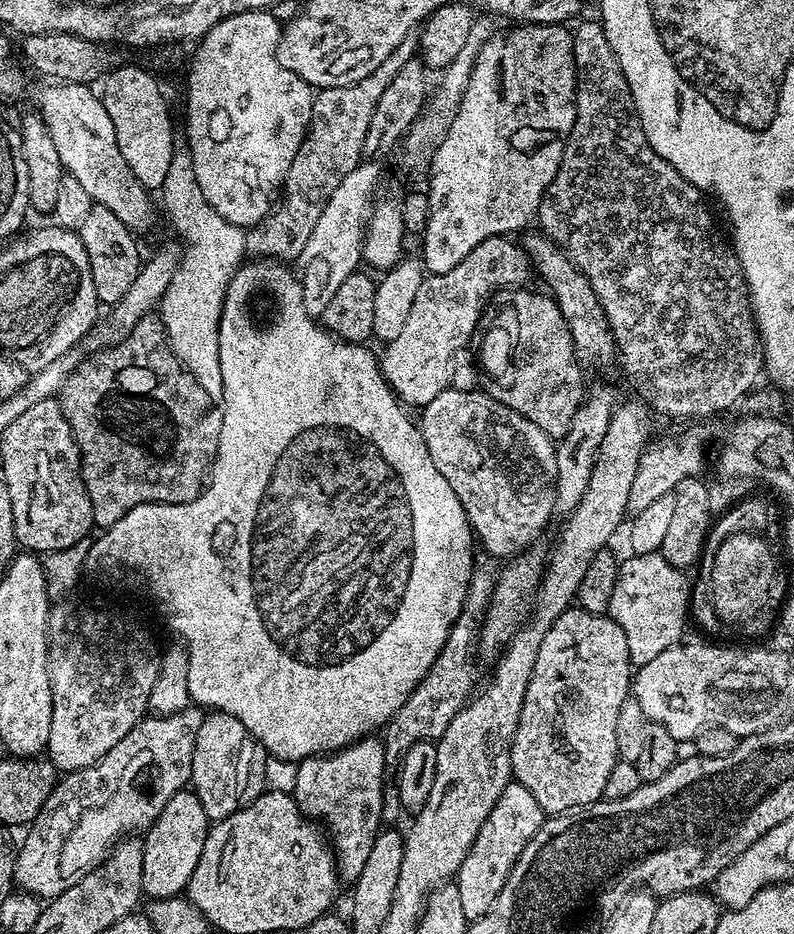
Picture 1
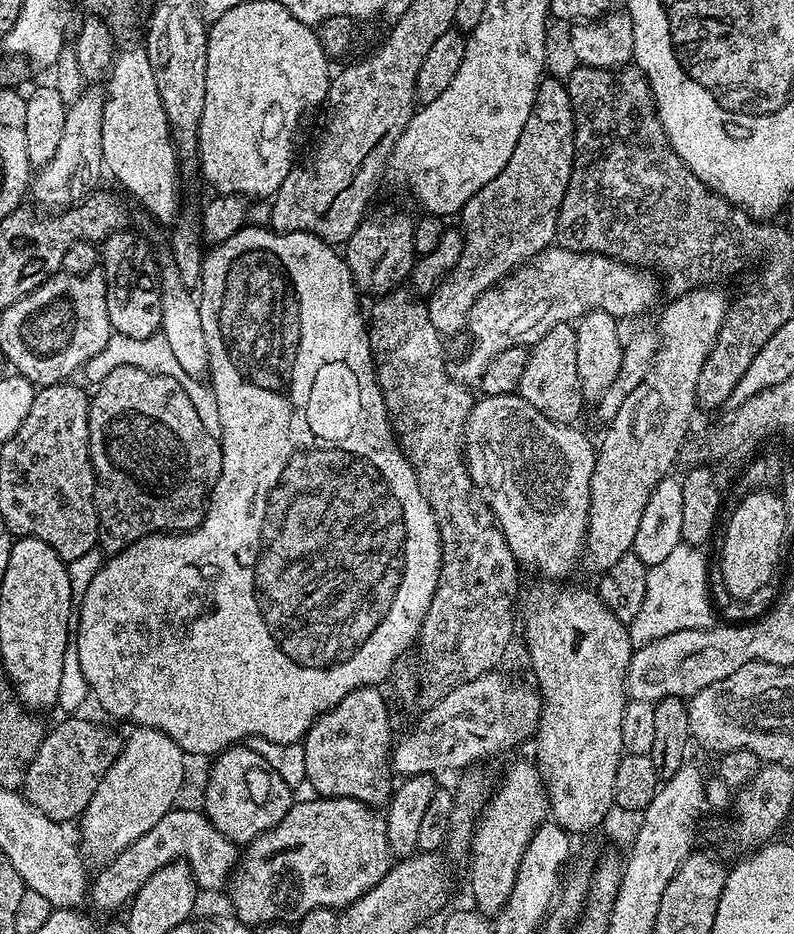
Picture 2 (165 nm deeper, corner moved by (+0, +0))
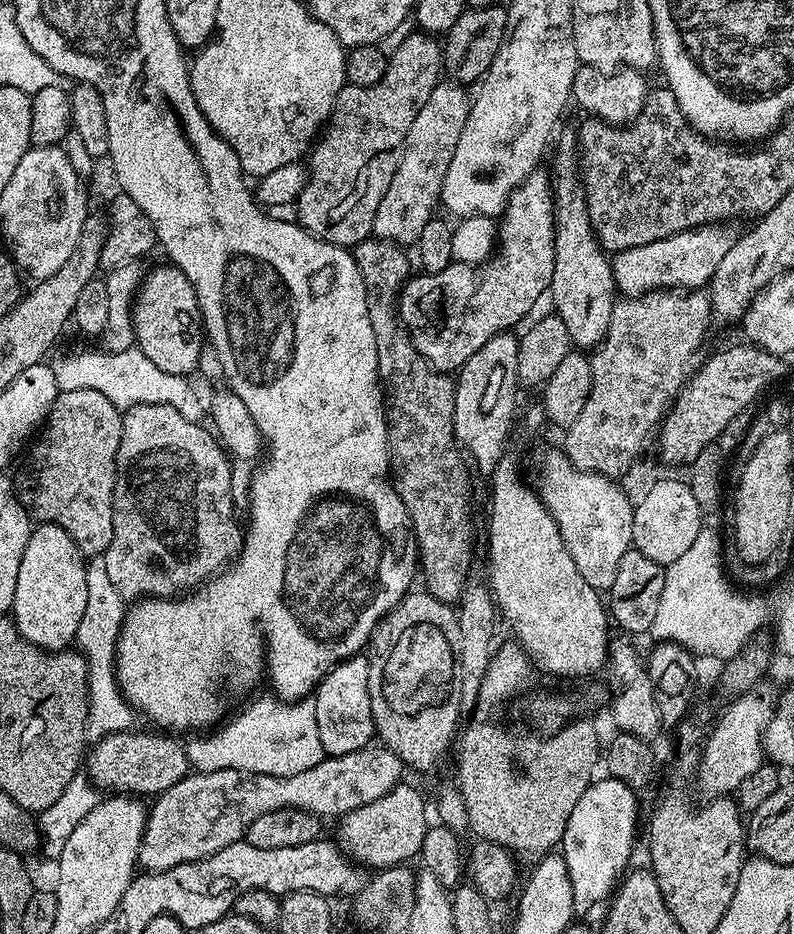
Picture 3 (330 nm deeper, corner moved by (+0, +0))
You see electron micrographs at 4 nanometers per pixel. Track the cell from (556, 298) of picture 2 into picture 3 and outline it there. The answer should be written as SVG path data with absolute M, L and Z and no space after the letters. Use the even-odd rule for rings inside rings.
M707 224L658 242L646 242L646 246L634 246L625 252L617 252L611 257L617 293L627 298L661 290L703 289L711 284L714 270L718 270L730 246L734 246L737 235L737 229L732 229L732 226Z

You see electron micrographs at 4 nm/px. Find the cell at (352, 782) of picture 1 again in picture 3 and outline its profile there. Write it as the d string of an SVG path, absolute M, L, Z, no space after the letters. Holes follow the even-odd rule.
M357 654L332 669L320 679L314 689L318 734L322 737L322 746L328 756L350 754L362 750L373 743L376 736L376 723L370 710L370 690L368 689L367 655Z

